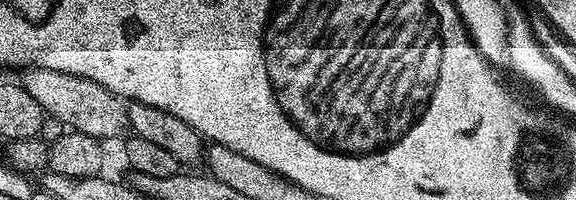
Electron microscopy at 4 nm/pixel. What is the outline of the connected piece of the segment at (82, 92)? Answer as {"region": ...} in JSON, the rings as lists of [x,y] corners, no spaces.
{"region":[[[25,69],[18,74],[17,84],[25,87],[25,91],[29,91],[29,95],[41,103],[46,116],[59,119],[72,133],[84,133],[96,137],[100,143],[108,143],[114,137],[122,138],[128,132],[127,105],[123,98],[101,83],[93,83],[93,79],[65,75],[65,71]]]}

